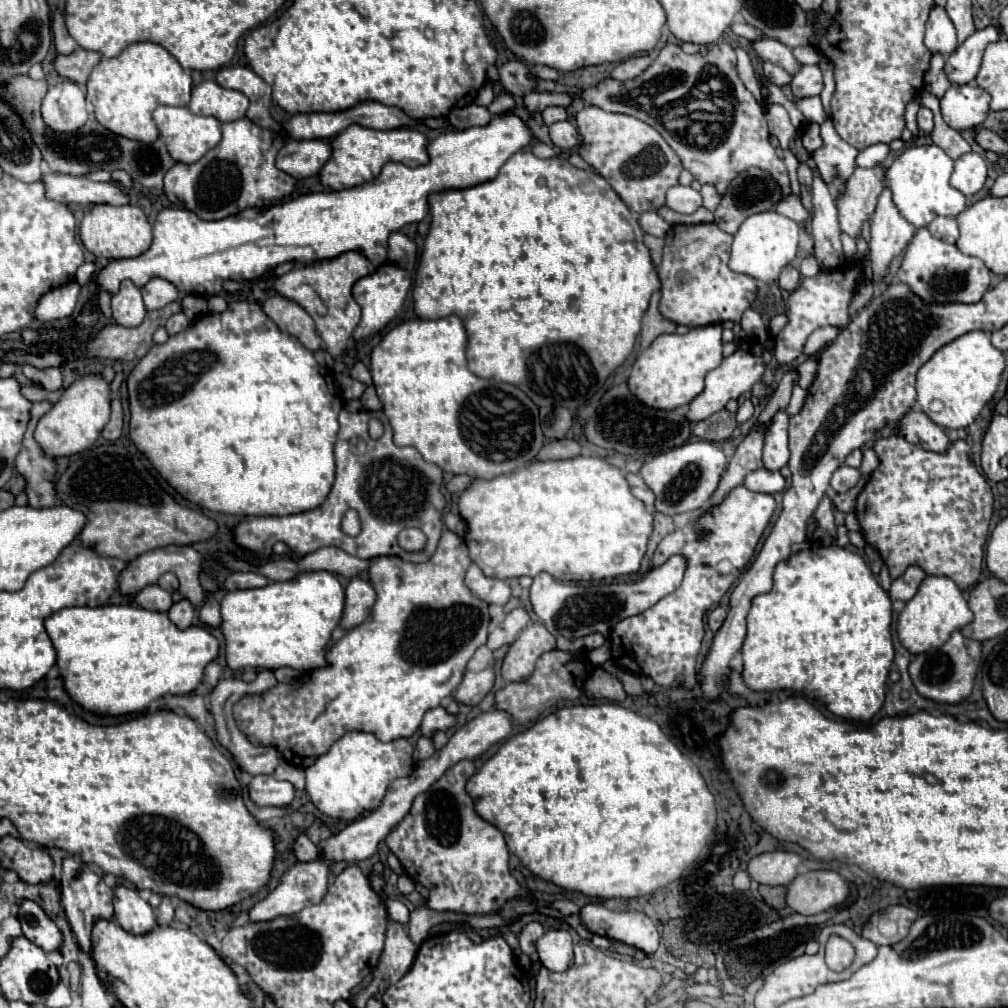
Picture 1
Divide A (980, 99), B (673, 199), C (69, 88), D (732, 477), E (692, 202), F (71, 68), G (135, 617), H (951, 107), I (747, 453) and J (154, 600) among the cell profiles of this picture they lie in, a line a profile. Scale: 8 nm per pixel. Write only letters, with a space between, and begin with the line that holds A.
A H
B E
C
D I
F
G
J

